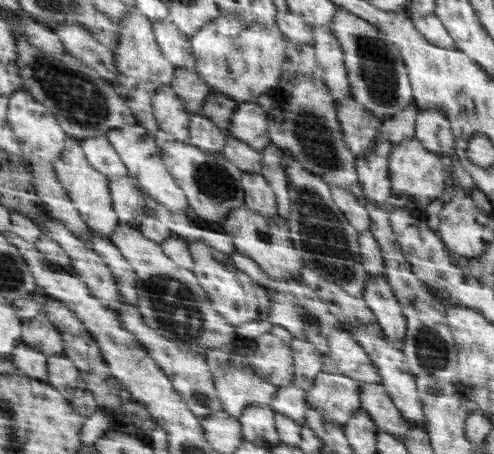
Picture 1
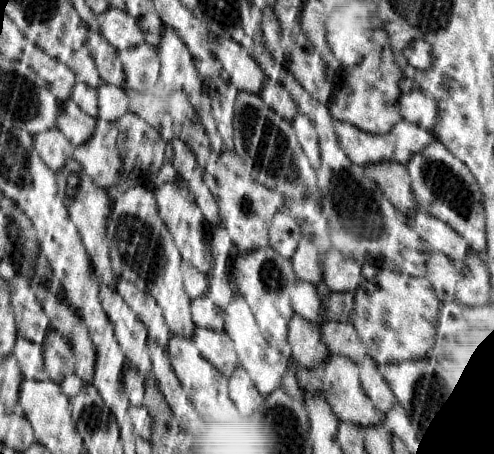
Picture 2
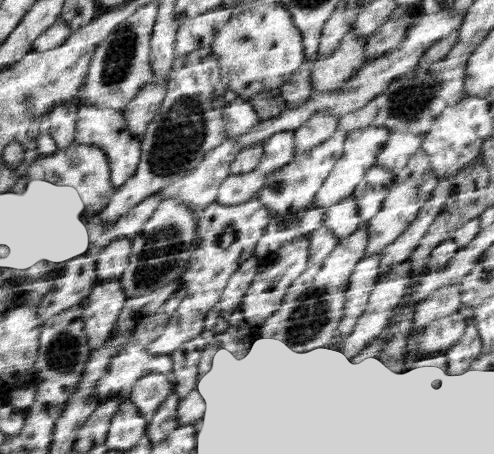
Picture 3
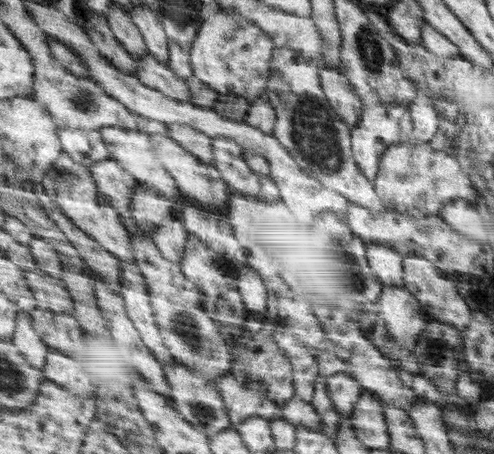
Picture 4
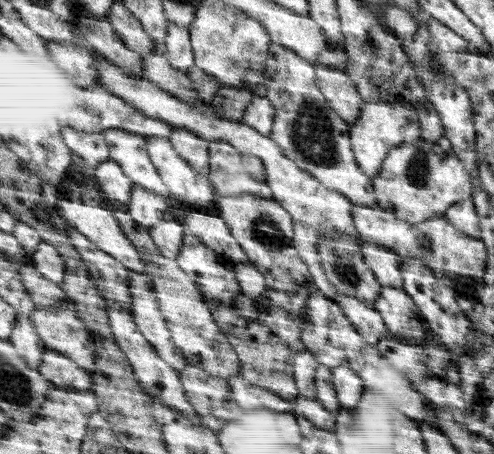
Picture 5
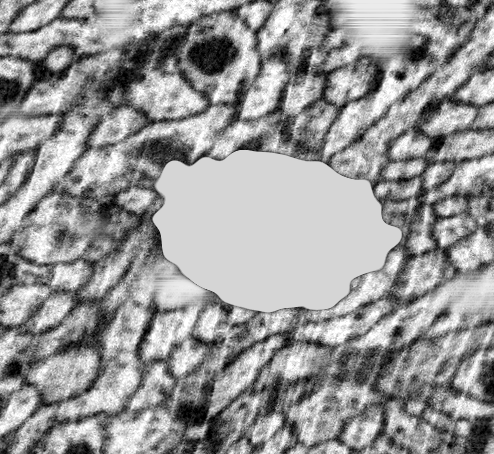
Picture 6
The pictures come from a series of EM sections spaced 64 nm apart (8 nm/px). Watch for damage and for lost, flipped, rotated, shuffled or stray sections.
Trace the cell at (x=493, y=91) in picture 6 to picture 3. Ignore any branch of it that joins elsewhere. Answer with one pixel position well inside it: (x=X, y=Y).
(x=92, y=433)

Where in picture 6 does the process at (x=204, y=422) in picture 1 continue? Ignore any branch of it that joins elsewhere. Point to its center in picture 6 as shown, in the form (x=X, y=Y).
(x=468, y=255)

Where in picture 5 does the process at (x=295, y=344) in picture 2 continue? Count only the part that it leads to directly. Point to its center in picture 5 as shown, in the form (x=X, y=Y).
(x=197, y=151)

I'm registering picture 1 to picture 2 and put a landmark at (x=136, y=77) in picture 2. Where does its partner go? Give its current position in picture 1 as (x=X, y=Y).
(x=329, y=394)

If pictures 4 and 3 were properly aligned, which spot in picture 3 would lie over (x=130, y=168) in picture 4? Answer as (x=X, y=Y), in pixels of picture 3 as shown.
(x=362, y=173)

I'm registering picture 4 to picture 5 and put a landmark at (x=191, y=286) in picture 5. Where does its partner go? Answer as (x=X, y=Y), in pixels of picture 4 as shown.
(x=189, y=293)

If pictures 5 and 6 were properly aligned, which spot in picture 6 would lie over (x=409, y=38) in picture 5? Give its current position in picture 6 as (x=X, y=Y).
(x=75, y=44)

